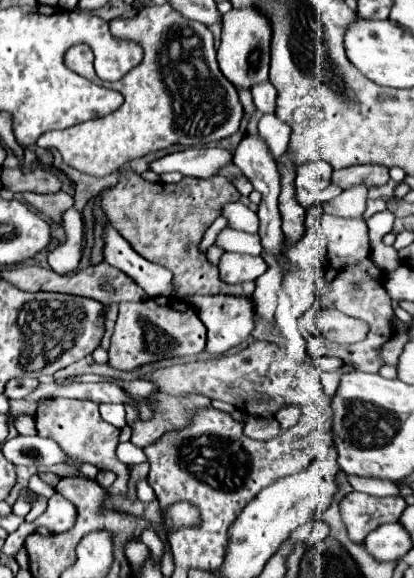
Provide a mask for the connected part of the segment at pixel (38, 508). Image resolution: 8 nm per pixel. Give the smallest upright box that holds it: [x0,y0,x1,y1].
[25,496,47,522]

